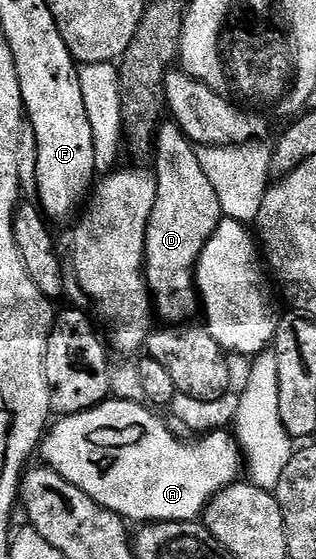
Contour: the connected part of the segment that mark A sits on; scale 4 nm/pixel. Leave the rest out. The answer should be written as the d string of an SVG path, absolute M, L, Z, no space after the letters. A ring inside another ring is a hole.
M111 397L106 402L101 403L99 407L93 407L84 413L76 413L75 415L59 418L57 420L58 424L55 422L47 430L40 444L40 455L46 458L43 459L45 466L52 468L56 473L60 473L60 477L64 477L69 483L76 485L76 489L88 493L88 497L92 497L92 501L96 501L101 507L108 509L112 513L121 515L127 521L133 521L135 519L138 525L149 525L152 523L189 523L197 520L205 512L206 506L210 504L210 499L213 495L220 493L239 478L238 470L241 472L244 467L243 453L238 446L238 440L226 429L203 434L198 439L199 443L182 443L186 441L171 433L167 420L165 418L161 419L158 415L161 414L155 413L149 406L143 405L141 402L131 403L128 400Z

